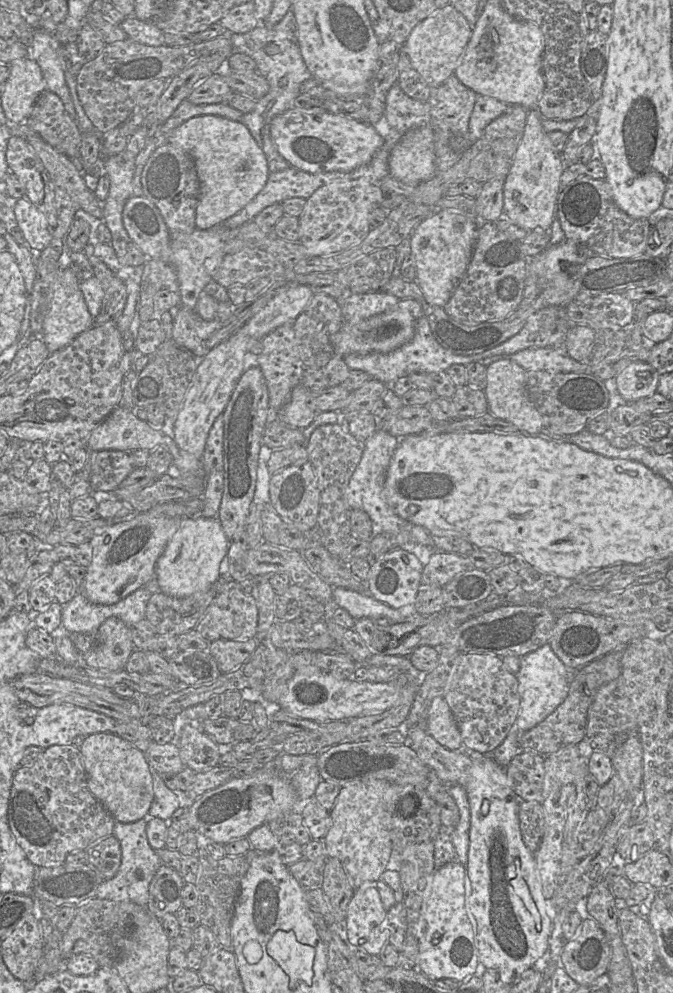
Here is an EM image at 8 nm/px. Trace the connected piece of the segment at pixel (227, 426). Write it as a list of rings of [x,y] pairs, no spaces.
[[[252,364],[242,373],[222,413],[224,490],[218,519],[229,541],[245,530],[256,487],[259,451],[271,417],[265,378],[258,365]]]

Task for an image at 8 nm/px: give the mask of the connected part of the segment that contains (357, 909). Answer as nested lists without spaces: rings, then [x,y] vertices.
[[[365,882],[349,902],[344,930],[349,941],[360,951],[379,956],[388,943],[387,910],[376,882]]]

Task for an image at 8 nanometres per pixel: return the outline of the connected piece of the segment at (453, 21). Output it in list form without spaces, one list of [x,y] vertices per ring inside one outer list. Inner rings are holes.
[[[447,4],[419,22],[411,31],[401,50],[407,54],[412,66],[429,87],[441,85],[454,74],[472,34],[466,18],[452,5]]]

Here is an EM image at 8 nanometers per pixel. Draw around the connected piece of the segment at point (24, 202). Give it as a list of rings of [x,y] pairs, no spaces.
[[[24,197],[14,202],[13,210],[25,242],[33,249],[45,249],[51,241],[52,228],[44,214]]]

